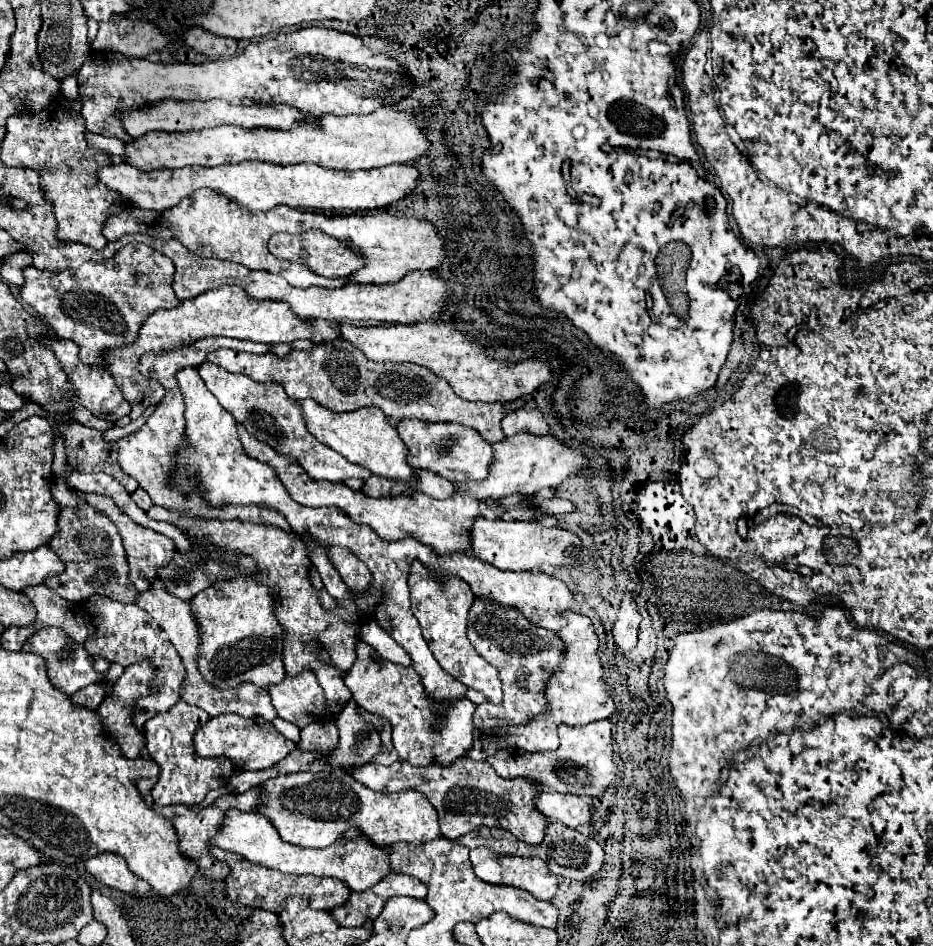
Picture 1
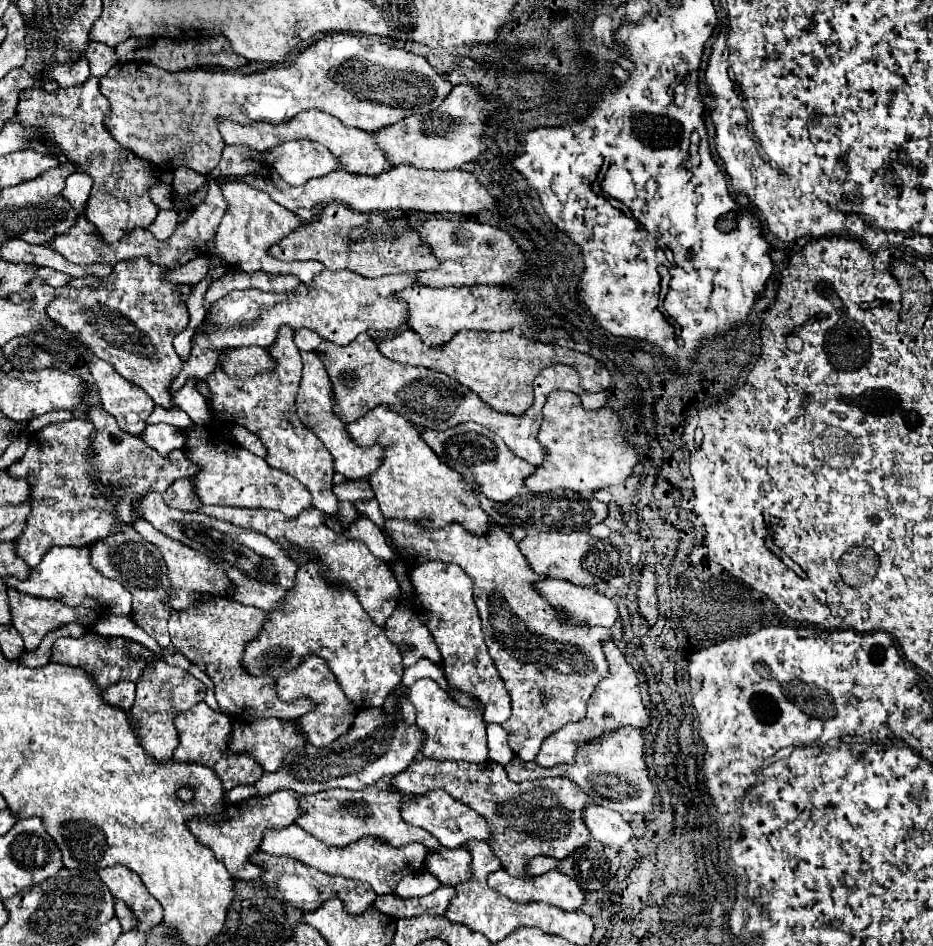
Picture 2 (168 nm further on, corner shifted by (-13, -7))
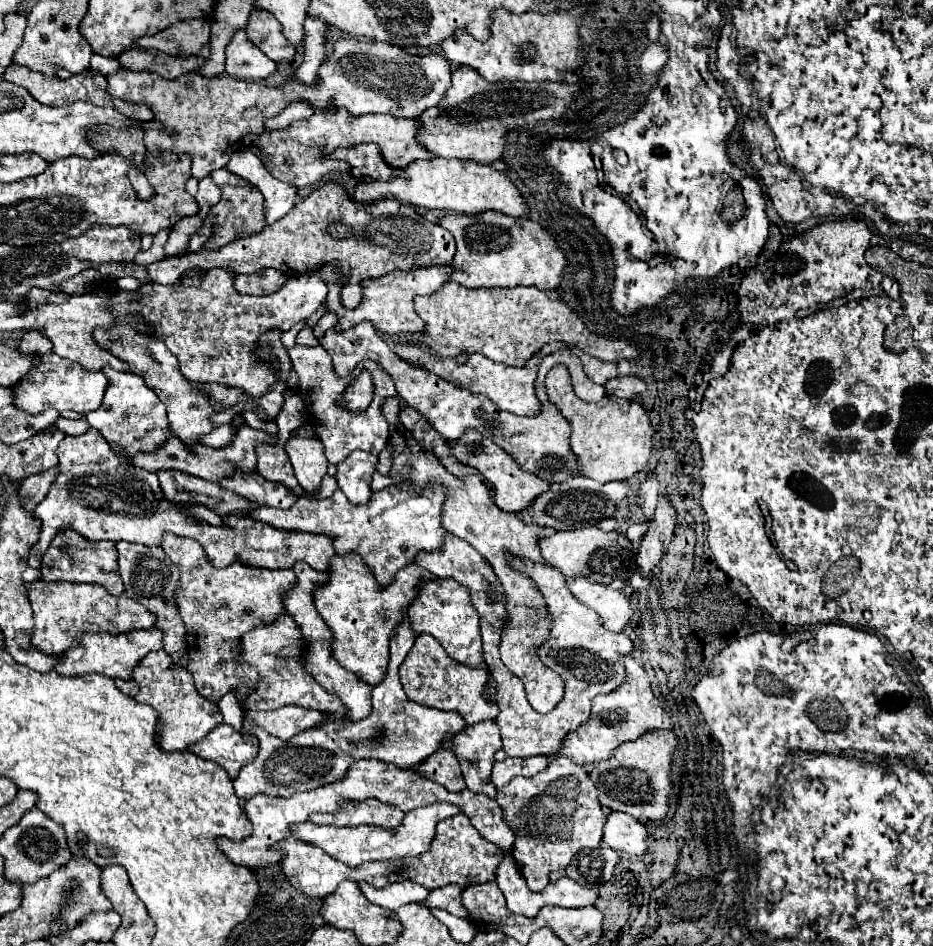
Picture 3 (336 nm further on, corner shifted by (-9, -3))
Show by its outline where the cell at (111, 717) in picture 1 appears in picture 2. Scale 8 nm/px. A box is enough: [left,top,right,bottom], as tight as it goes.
[128,660,206,760]

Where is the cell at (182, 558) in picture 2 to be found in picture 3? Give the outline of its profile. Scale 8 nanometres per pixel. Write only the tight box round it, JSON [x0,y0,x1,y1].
[162,534,296,702]

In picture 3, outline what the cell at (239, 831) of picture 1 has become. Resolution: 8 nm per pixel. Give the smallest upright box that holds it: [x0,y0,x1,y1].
[292,802,462,866]

